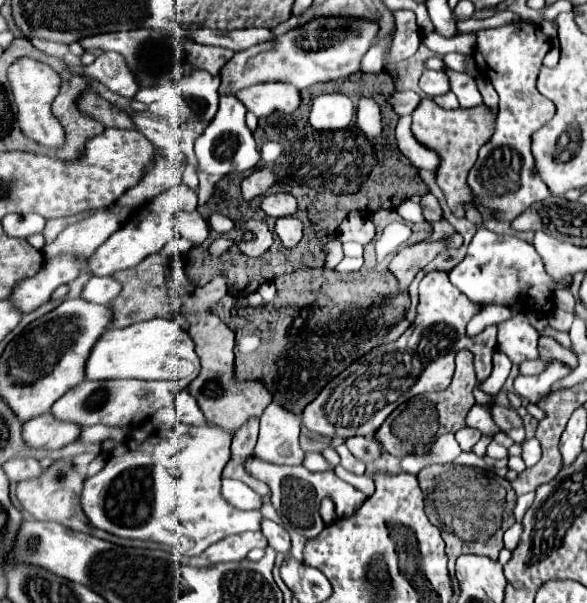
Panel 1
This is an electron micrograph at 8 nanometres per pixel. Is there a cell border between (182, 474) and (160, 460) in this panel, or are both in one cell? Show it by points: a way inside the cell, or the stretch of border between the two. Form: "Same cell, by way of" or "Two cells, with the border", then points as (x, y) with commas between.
Same cell, by way of (186, 470), (173, 462)

